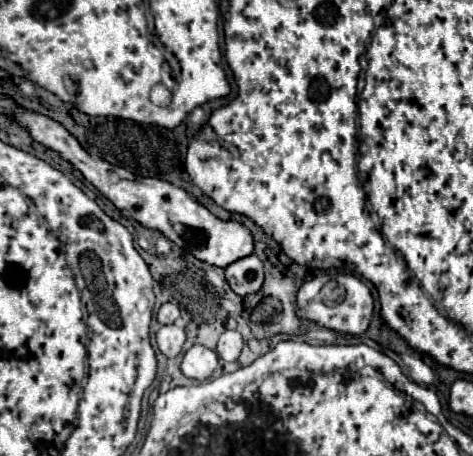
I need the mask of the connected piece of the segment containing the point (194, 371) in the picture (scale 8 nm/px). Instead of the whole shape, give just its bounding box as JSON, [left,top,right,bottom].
[181,344,217,380]

